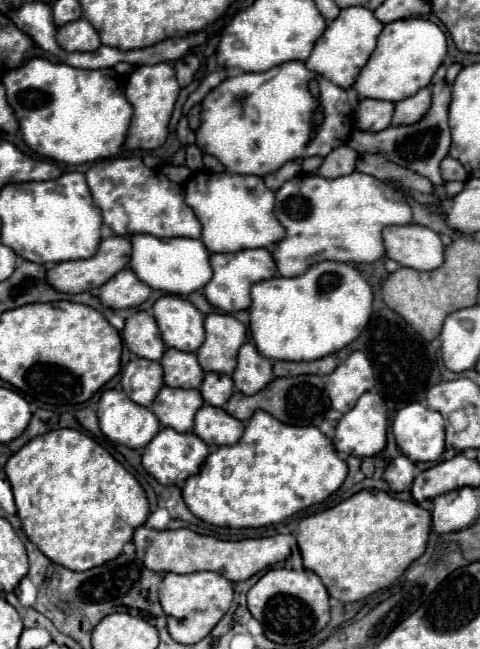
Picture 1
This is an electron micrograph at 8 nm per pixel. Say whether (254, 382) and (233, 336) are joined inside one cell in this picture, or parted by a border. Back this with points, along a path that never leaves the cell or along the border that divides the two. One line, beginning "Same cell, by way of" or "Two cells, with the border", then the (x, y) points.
Two cells, with the border (232, 376), (233, 371), (236, 369), (237, 366), (238, 352), (240, 352), (240, 348), (249, 340)

